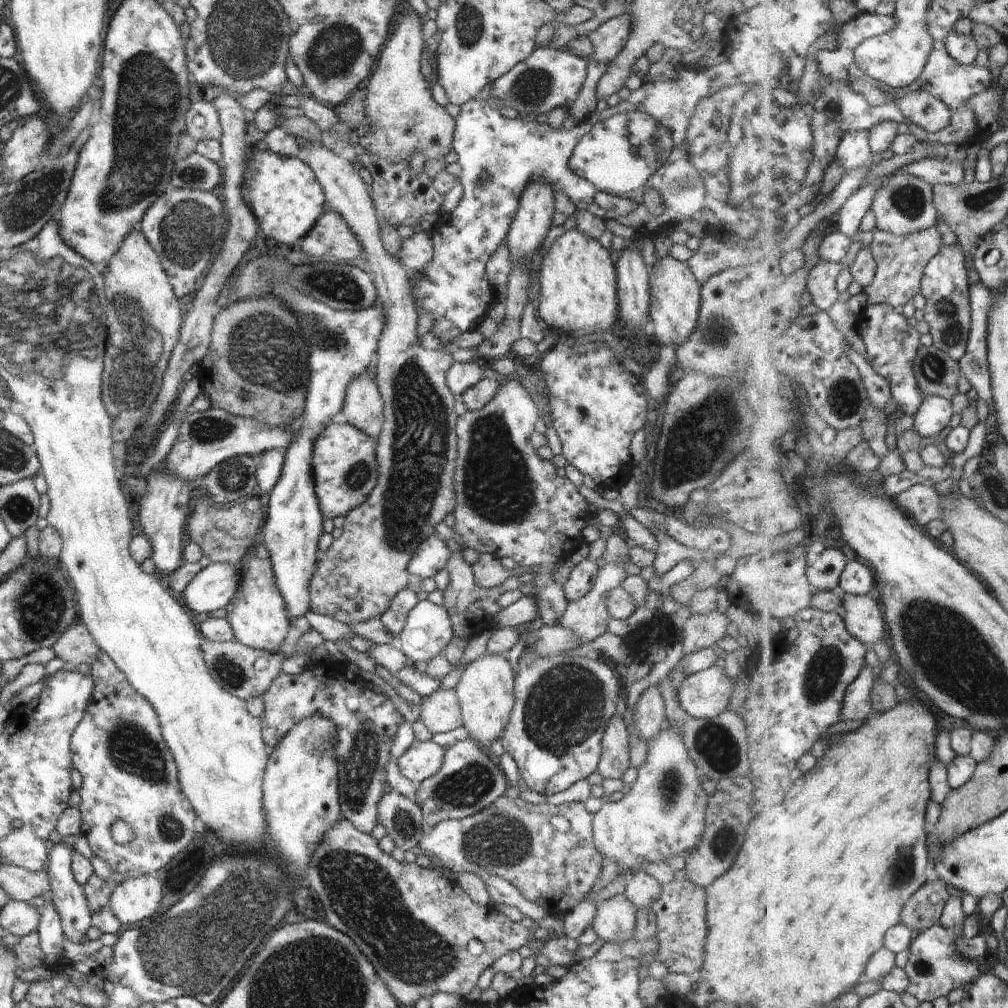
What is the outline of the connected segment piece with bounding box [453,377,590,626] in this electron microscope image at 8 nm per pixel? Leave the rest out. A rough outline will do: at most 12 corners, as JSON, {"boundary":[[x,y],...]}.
{"boundary":[[516,378],[457,418],[453,530],[542,567],[544,626],[554,566],[589,540],[587,502],[542,459]]}

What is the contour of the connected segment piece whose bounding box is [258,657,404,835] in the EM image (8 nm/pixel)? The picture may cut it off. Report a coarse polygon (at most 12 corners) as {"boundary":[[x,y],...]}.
{"boundary":[[334,657],[276,677],[258,719],[275,747],[314,713],[335,742],[341,817],[379,823],[404,720]]}

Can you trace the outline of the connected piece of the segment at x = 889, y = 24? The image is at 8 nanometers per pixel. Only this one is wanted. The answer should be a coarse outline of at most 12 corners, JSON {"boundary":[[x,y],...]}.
{"boundary":[[864,13],[841,29],[850,48],[896,28],[897,16]]}

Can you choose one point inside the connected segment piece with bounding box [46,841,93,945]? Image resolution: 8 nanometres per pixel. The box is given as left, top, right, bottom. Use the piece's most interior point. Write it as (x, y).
(68, 898)

